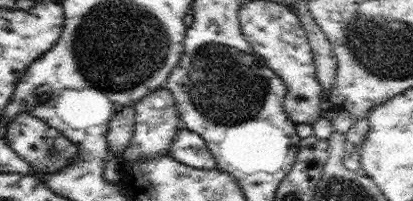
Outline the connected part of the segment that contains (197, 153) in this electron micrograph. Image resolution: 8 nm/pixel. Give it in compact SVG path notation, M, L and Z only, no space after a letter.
M184 127L175 136L168 153L173 159L191 168L213 169L216 167L216 159L209 151L205 140Z

